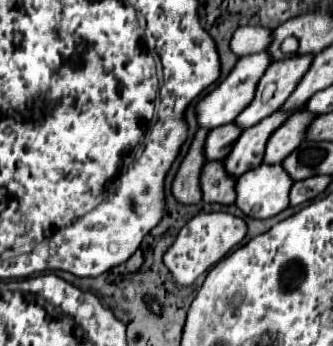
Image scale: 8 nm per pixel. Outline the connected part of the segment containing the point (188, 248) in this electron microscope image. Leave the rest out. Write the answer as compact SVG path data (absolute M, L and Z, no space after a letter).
M227 212L197 214L181 228L175 242L165 252L163 262L179 286L191 286L197 280L197 276L215 266L235 244L239 244L245 238L245 232L247 232L245 222L233 214Z

